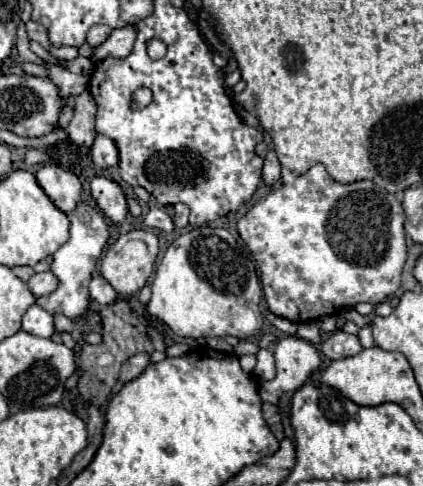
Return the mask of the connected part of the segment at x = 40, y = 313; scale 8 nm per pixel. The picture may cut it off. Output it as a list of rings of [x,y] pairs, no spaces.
[[[34,304],[28,308],[28,312],[22,318],[22,330],[28,334],[36,334],[40,338],[50,338],[56,328],[54,328],[52,314],[48,314],[44,308]]]

